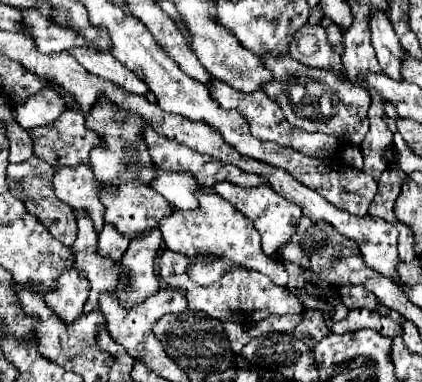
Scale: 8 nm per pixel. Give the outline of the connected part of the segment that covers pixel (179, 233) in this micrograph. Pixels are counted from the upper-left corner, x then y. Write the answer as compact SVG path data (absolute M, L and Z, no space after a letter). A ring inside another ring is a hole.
M214 192L198 194L198 200L200 200L198 210L174 210L172 216L164 218L162 226L160 226L166 248L188 254L188 256L200 256L188 270L188 274L194 282L210 284L210 282L216 282L224 270L230 270L234 266L246 266L252 270L260 270L260 274L268 276L278 286L286 286L286 282L288 282L286 270L282 270L280 262L274 262L270 256L266 256L262 252L260 234L248 218L238 214L238 210L234 210L234 206L230 206L222 196L218 196ZM204 254L218 254L220 260L210 264L202 258Z

